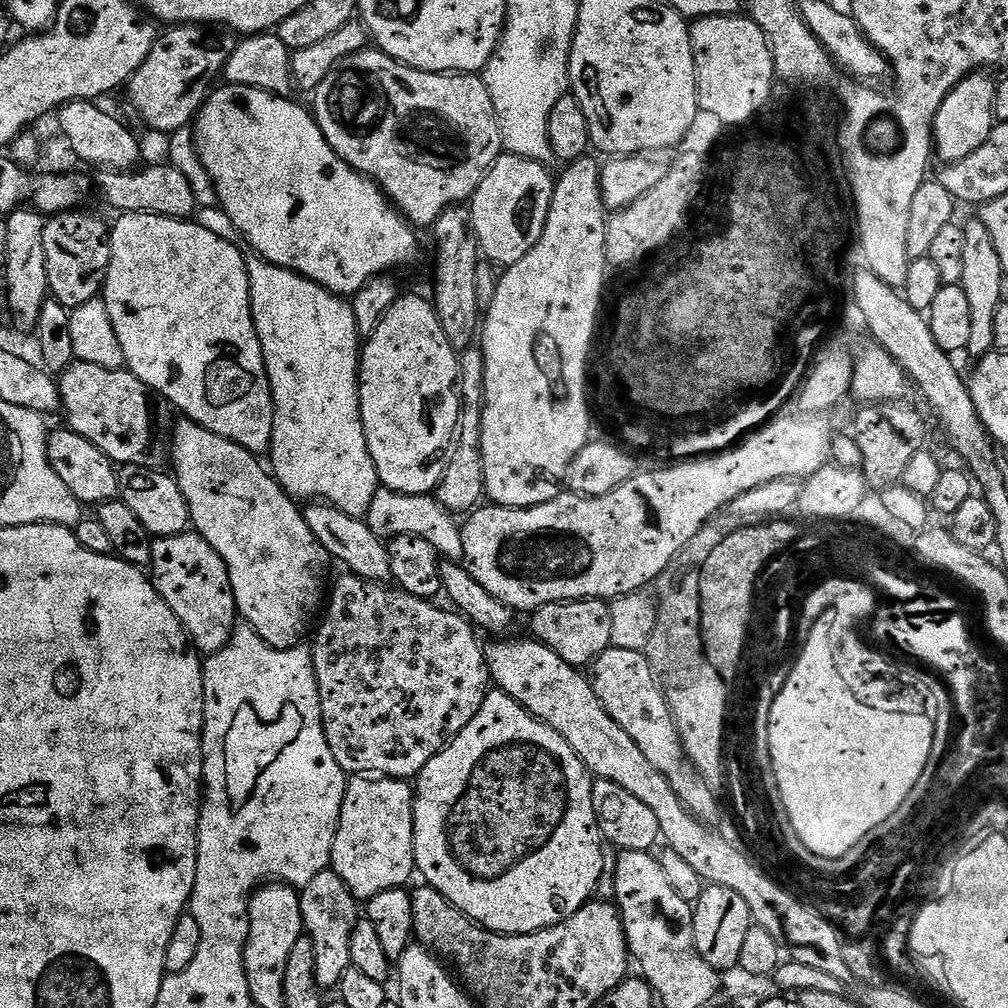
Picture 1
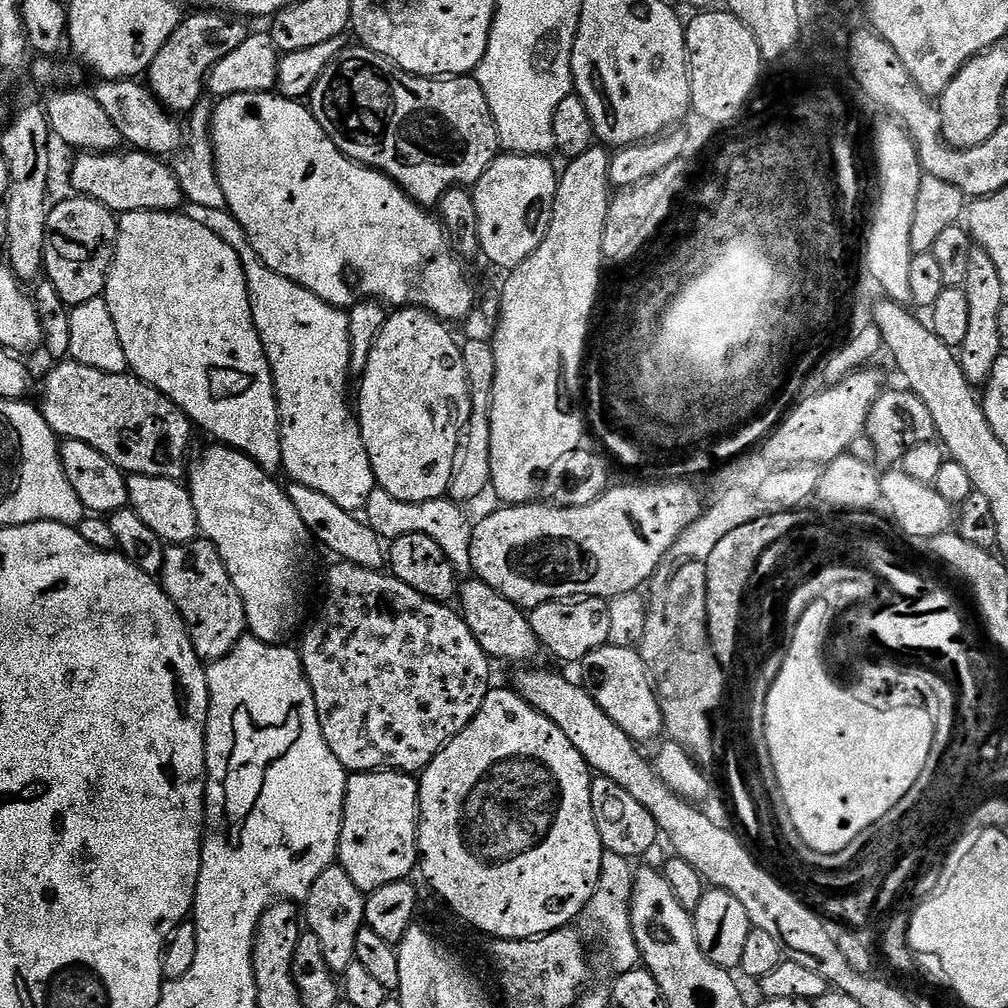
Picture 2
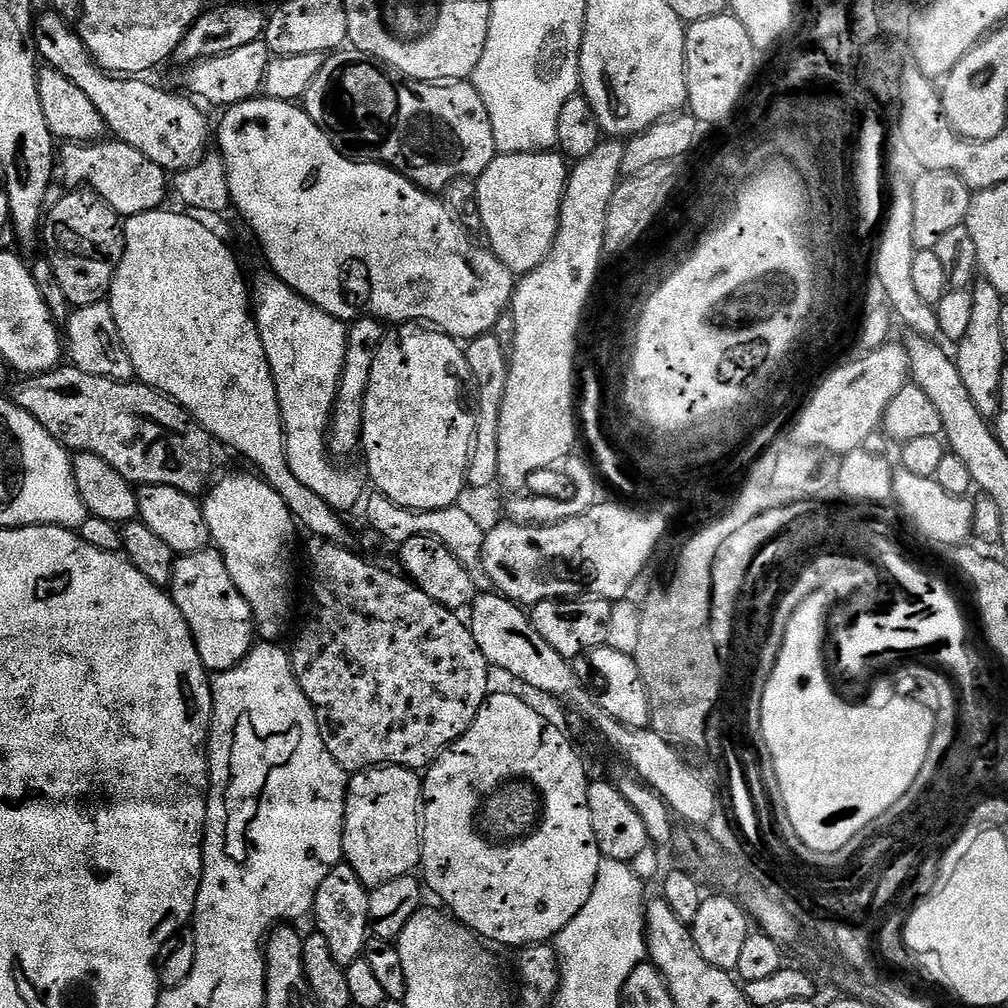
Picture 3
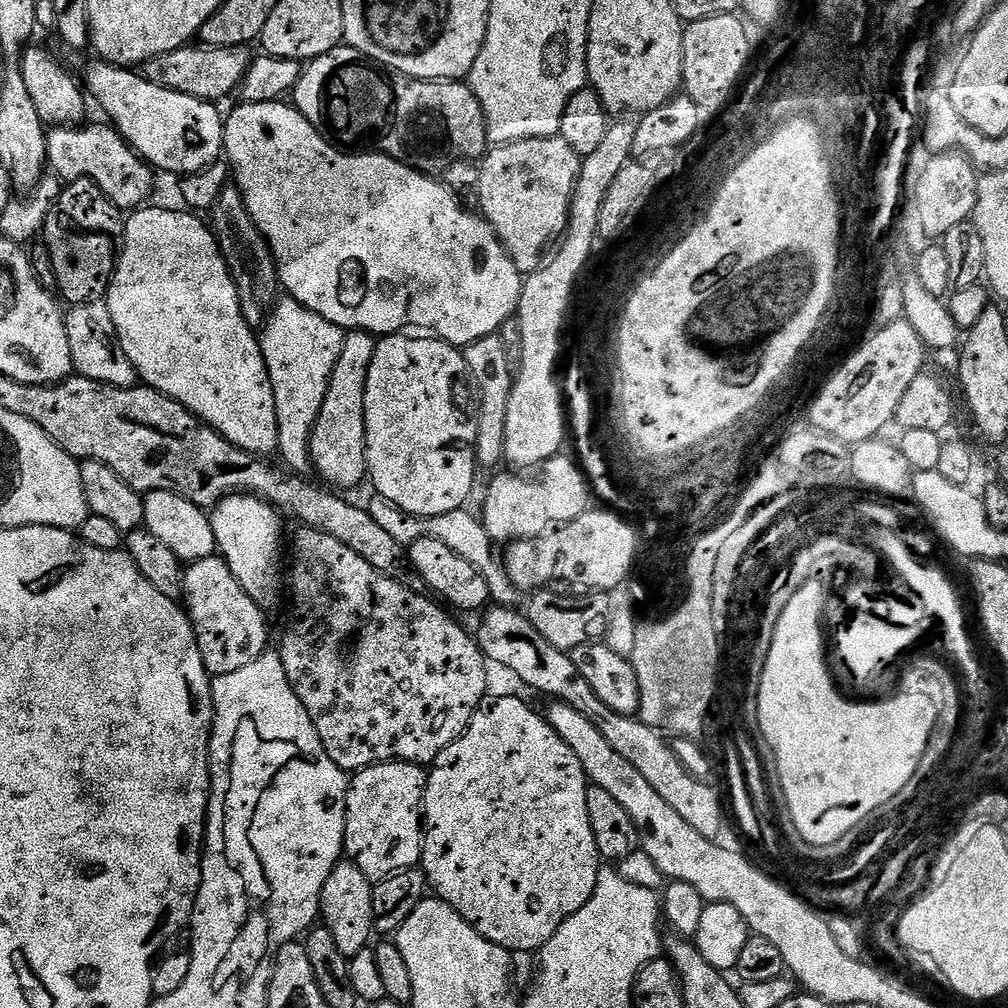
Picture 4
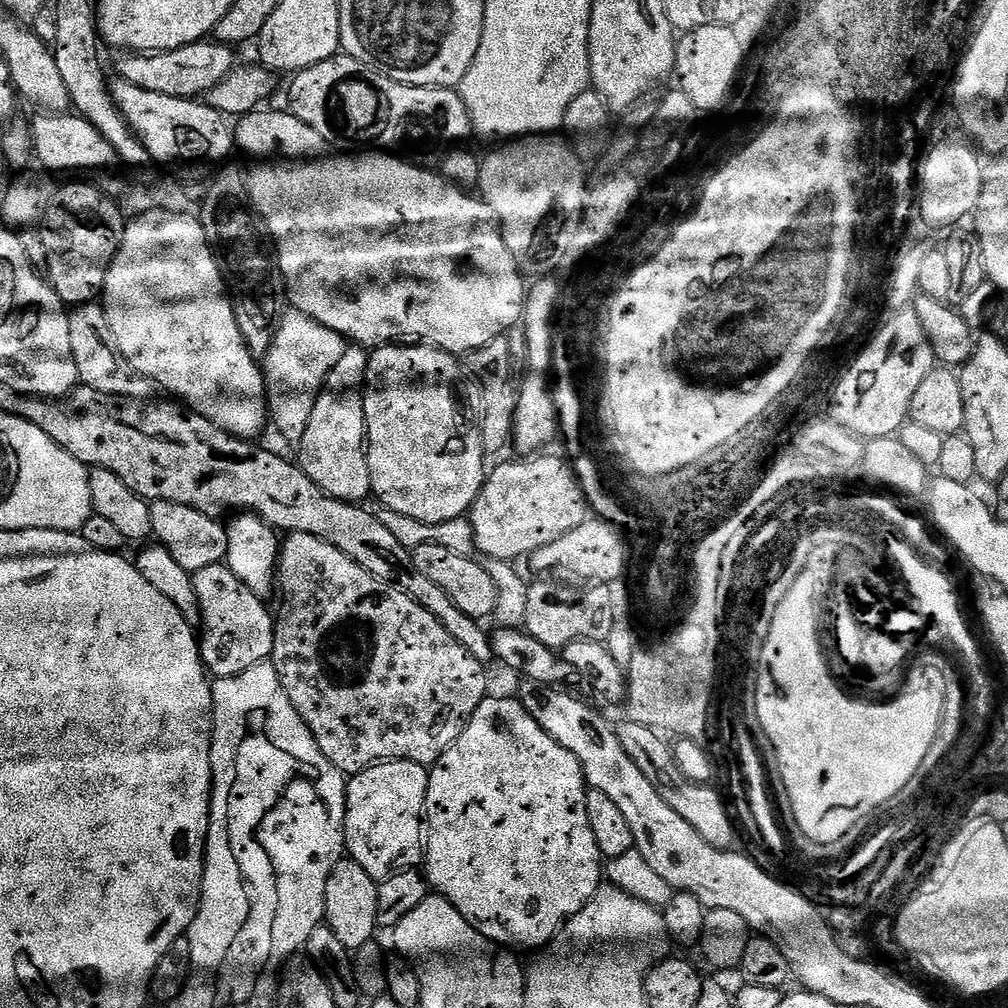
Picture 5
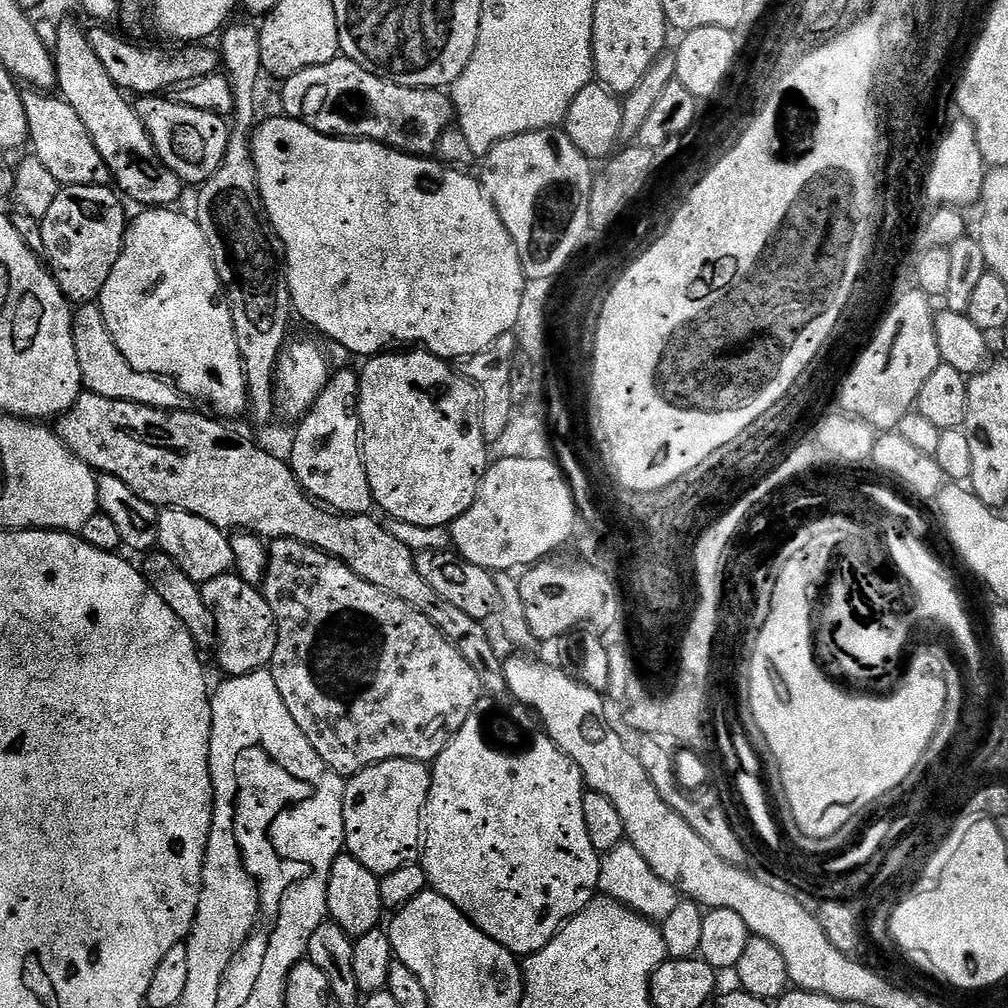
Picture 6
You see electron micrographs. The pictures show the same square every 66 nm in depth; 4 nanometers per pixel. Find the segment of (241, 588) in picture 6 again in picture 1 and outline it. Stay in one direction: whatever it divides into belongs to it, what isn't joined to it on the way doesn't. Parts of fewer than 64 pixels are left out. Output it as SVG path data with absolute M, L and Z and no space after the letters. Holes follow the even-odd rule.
M195 530L173 536L157 536L152 542L152 563L150 565L152 585L162 594L166 606L174 610L178 622L188 634L189 641L197 653L211 654L222 650L232 640L236 631L238 613L234 590L230 586L230 574L223 558Z

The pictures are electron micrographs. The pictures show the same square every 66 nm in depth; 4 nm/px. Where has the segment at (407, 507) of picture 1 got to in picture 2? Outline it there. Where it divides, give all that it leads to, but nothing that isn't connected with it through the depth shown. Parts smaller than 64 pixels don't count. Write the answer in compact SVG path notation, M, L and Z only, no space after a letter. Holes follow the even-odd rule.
M377 486L367 499L364 509L365 523L381 539L391 542L403 534L427 534L438 542L446 556L450 558L457 575L468 576L473 573L472 559L470 558L470 542L472 541L473 523L463 513L463 507L447 498L432 499L430 502L404 503Z

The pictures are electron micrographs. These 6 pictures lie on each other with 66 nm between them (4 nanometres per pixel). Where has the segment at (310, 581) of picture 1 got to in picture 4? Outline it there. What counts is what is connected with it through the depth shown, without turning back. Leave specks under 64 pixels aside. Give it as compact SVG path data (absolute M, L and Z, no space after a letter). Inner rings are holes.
M226 496L211 509L212 525L219 555L230 566L238 586L246 590L260 608L271 610L280 604L280 543L284 540L281 513L258 496Z

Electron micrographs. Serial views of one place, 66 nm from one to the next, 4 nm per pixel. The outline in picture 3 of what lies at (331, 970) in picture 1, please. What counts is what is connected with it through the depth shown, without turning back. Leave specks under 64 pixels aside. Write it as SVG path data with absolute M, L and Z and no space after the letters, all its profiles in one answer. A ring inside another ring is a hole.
M341 862L326 874L326 882L318 886L316 901L312 907L311 915L316 916L315 931L326 938L330 945L330 954L334 954L334 962L338 966L349 968L355 960L364 955L364 947L370 939L370 925L368 915L370 914L370 902L368 901L369 889L354 874L354 870L346 862Z

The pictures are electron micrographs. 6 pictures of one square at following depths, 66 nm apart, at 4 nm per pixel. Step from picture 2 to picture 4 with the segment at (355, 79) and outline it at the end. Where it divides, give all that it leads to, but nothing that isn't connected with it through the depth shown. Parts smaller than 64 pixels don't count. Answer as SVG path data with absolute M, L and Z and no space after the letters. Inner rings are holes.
M341 46L330 50L326 54L322 54L317 60L311 61L301 71L300 81L296 84L294 89L294 106L303 114L313 126L319 130L320 135L325 140L331 142L333 145L339 146L344 150L355 150L360 154L379 154L382 156L389 156L395 160L400 160L403 164L409 164L410 167L416 168L419 172L425 174L440 174L444 169L450 167L459 160L467 160L469 162L476 162L481 159L489 151L490 141L488 139L488 127L486 126L486 118L476 95L473 94L472 89L468 87L467 83L457 82L454 80L415 80L409 76L402 76L393 74L391 71L385 70L372 63L369 56L363 56L358 50L347 46Z

